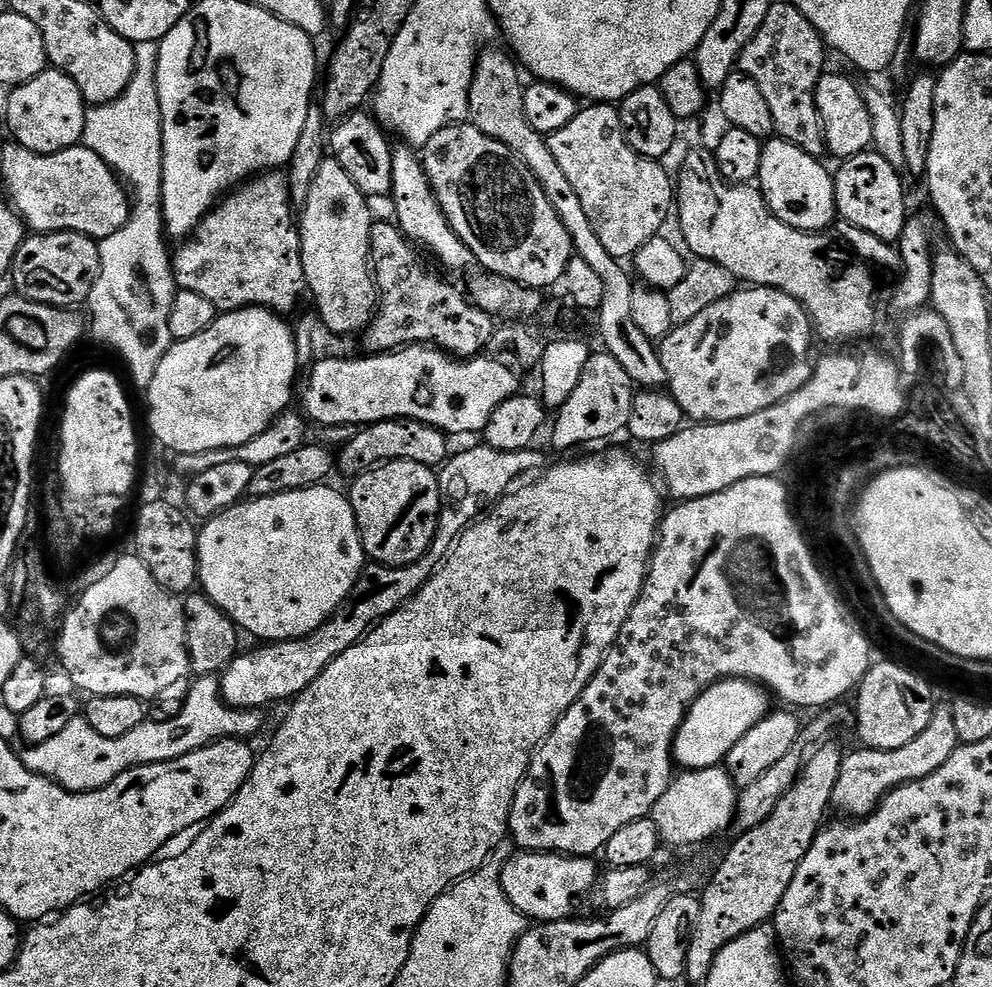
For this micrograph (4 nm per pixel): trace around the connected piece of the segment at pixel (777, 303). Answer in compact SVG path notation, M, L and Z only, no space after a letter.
M744 286L714 302L714 306L706 306L698 318L675 325L659 341L658 351L662 358L662 370L666 370L667 387L678 406L682 406L685 417L701 424L717 424L758 414L758 410L766 410L806 386L814 367L813 361L808 361L812 340L812 320L804 305L777 288Z

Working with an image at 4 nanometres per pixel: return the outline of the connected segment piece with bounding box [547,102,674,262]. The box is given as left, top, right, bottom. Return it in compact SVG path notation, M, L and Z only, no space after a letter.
M592 102L581 107L580 113L574 118L574 122L562 126L554 135L547 137L550 146L550 154L562 166L566 179L574 191L578 193L578 199L586 209L586 218L590 218L590 226L594 226L598 233L602 246L610 250L610 254L617 260L624 262L635 257L636 251L650 238L661 235L665 231L664 223L668 220L668 212L674 208L674 180L663 167L661 161L651 160L645 156L639 156L626 142L626 134L622 130L622 118L620 109L612 102Z

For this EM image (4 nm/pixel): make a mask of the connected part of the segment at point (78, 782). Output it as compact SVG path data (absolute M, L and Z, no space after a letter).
M201 676L197 684L188 692L184 700L184 709L169 720L149 718L142 726L122 734L122 738L102 738L94 726L84 719L70 722L62 734L54 734L50 742L33 744L22 752L24 765L31 772L37 772L55 784L62 785L68 792L93 792L105 788L114 778L126 770L170 762L182 758L194 750L204 748L217 740L235 738L247 741L264 724L265 713L250 708L231 708L224 701L220 691L221 681L215 676Z

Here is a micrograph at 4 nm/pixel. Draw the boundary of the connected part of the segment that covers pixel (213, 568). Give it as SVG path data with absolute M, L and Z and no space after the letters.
M317 486L303 488L293 492L274 494L266 498L248 498L243 502L227 508L225 512L211 517L205 528L201 527L198 532L198 562L200 563L199 587L204 595L209 596L218 607L236 623L237 629L249 632L257 636L260 642L279 642L282 640L297 640L308 636L314 630L318 630L327 620L331 620L333 614L342 606L342 602L352 592L352 587L358 582L361 572L366 567L364 547L360 541L360 531L354 518L352 503L343 491L329 486Z

